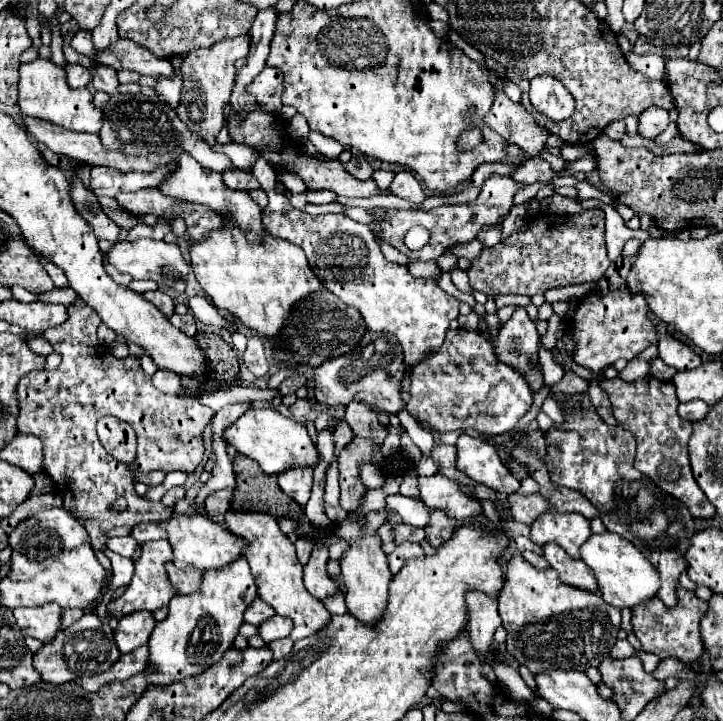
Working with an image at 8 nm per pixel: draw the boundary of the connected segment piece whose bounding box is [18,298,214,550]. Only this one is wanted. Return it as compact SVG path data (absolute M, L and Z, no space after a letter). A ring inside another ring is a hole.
M80 298L68 306L68 320L58 328L48 328L42 336L54 346L54 350L62 356L62 362L56 370L34 370L28 372L18 384L18 432L34 434L44 444L44 472L56 482L58 494L62 496L62 508L66 508L90 534L90 542L94 550L104 550L106 542L112 536L128 536L138 522L144 520L166 520L174 510L166 508L162 502L146 500L134 492L134 472L174 472L182 470L192 474L204 456L202 432L204 426L212 420L214 412L190 396L170 396L162 394L152 386L150 376L144 374L140 362L134 356L116 358L112 350L98 342L96 328L100 326L100 316L88 308ZM102 416L116 416L126 420L138 438L138 466L128 466L112 458L100 444L96 436L96 422ZM126 498L128 504L124 510L114 510L114 500Z

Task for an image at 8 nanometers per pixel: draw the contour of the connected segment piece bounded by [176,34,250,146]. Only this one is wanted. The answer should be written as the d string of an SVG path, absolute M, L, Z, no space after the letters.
M248 34L222 40L210 48L198 48L188 54L184 54L182 60L182 74L184 74L184 86L182 86L182 98L178 106L178 116L182 122L186 122L190 132L198 132L210 146L216 146L216 136L224 126L224 106L230 102L230 92L234 88L234 62L238 58L244 58L250 48Z

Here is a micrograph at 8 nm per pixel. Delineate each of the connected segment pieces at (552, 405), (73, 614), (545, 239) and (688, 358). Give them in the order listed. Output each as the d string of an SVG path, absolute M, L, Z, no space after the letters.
M548 396L543 404L541 410L546 413L554 422L555 425L563 425L565 423L564 416L558 407L558 404Z
M64 608L64 610L62 610L62 628L60 628L58 632L66 630L66 626L78 622L82 616L84 616L84 612L78 612L78 608Z
M600 208L582 210L578 214L546 214L544 218L528 218L514 234L510 234L504 242L498 242L492 248L482 248L482 256L472 260L468 268L470 286L474 290L482 290L488 298L496 300L498 294L542 294L550 288L568 286L568 284L582 284L600 280L610 264L606 242L604 242L604 212Z
M648 310L650 320L654 320L654 326L658 328L658 356L668 364L674 366L676 370L692 370L700 366L700 356L684 342L680 342L678 338L674 338L668 328L662 328L662 324L658 324L658 318Z

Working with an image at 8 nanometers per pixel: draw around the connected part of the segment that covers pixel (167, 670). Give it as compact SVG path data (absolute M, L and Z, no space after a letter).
M240 556L230 568L218 568L218 572L204 572L198 592L176 594L170 600L170 612L166 620L158 622L150 634L150 660L156 670L148 676L148 684L172 684L188 676L202 674L208 666L216 664L220 656L232 646L246 606L256 598L254 576L250 574L248 560Z

